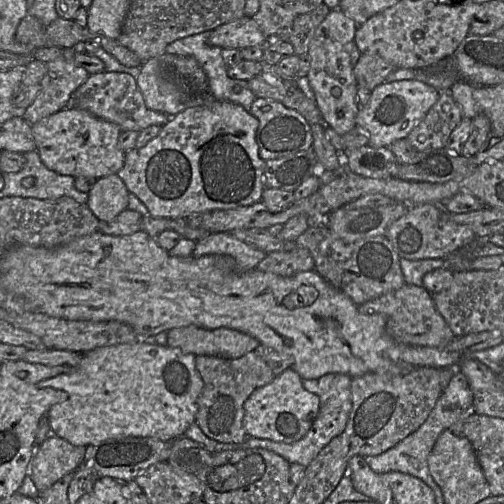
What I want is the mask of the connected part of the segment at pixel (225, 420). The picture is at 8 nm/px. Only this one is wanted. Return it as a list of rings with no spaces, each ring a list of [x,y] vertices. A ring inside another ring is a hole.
[[[255,351],[237,359],[196,356],[195,368],[203,381],[198,397],[197,425],[207,437],[218,443],[244,443],[250,437],[243,427],[244,403],[254,390],[274,379],[271,368]]]

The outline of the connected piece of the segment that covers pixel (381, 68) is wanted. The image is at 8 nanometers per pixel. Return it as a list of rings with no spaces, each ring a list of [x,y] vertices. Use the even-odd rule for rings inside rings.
[[[361,54],[353,67],[358,87],[372,91],[386,81],[387,76],[397,68],[375,54]]]

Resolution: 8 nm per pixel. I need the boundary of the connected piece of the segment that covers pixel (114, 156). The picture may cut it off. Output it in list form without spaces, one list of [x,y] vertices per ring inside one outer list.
[[[63,108],[60,111],[31,125],[31,131],[42,163],[59,175],[74,178],[85,177],[99,179],[116,174],[124,165],[125,152],[118,146],[121,129],[118,125],[100,119],[86,110]]]

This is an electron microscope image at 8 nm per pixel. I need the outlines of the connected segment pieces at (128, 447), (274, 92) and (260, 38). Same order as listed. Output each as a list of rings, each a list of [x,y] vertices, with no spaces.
[[[113,438],[97,445],[87,446],[82,465],[93,467],[100,477],[111,477],[119,482],[127,483],[151,465],[167,462],[169,454],[170,442],[163,442],[156,438]]]
[[[261,71],[247,82],[256,97],[279,101],[285,107],[298,111],[310,124],[322,124],[323,118],[315,100],[308,98],[295,81],[282,79],[274,72]]]
[[[245,15],[212,30],[208,43],[221,48],[243,49],[264,46],[266,39],[252,17]]]

